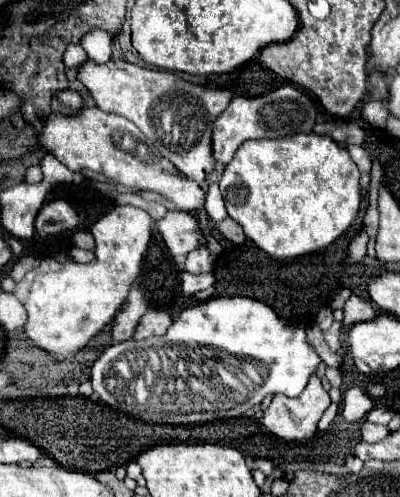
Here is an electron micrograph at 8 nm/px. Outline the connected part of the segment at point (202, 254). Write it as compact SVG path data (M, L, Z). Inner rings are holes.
M206 247L196 249L194 253L188 255L184 269L188 273L196 273L196 275L198 273L212 273L212 269L214 269L214 257L212 257L212 253Z

